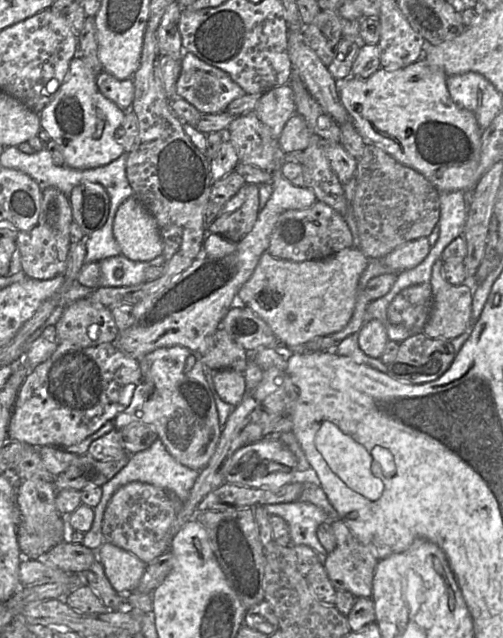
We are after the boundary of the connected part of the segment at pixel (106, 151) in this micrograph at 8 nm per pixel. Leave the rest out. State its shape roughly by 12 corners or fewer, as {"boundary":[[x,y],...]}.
{"boundary":[[75,55],[39,112],[66,166],[107,165],[124,153],[125,113]]}

